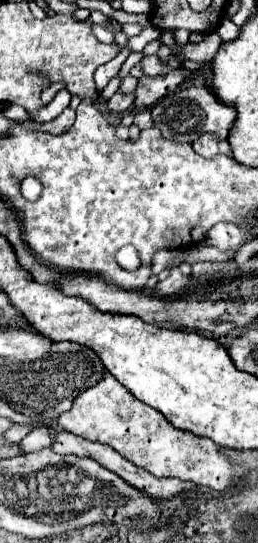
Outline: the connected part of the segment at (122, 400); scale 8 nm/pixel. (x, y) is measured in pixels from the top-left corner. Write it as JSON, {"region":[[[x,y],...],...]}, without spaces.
{"region":[[[108,371],[103,374],[100,383],[76,397],[72,410],[64,412],[58,418],[56,426],[36,428],[34,432],[30,432],[28,438],[20,442],[20,448],[24,452],[50,448],[56,442],[56,430],[70,432],[90,442],[108,444],[126,460],[134,462],[136,466],[148,470],[158,478],[172,476],[214,490],[226,490],[232,482],[232,466],[210,438],[200,438],[192,432],[176,430],[158,410],[134,398]]]}

